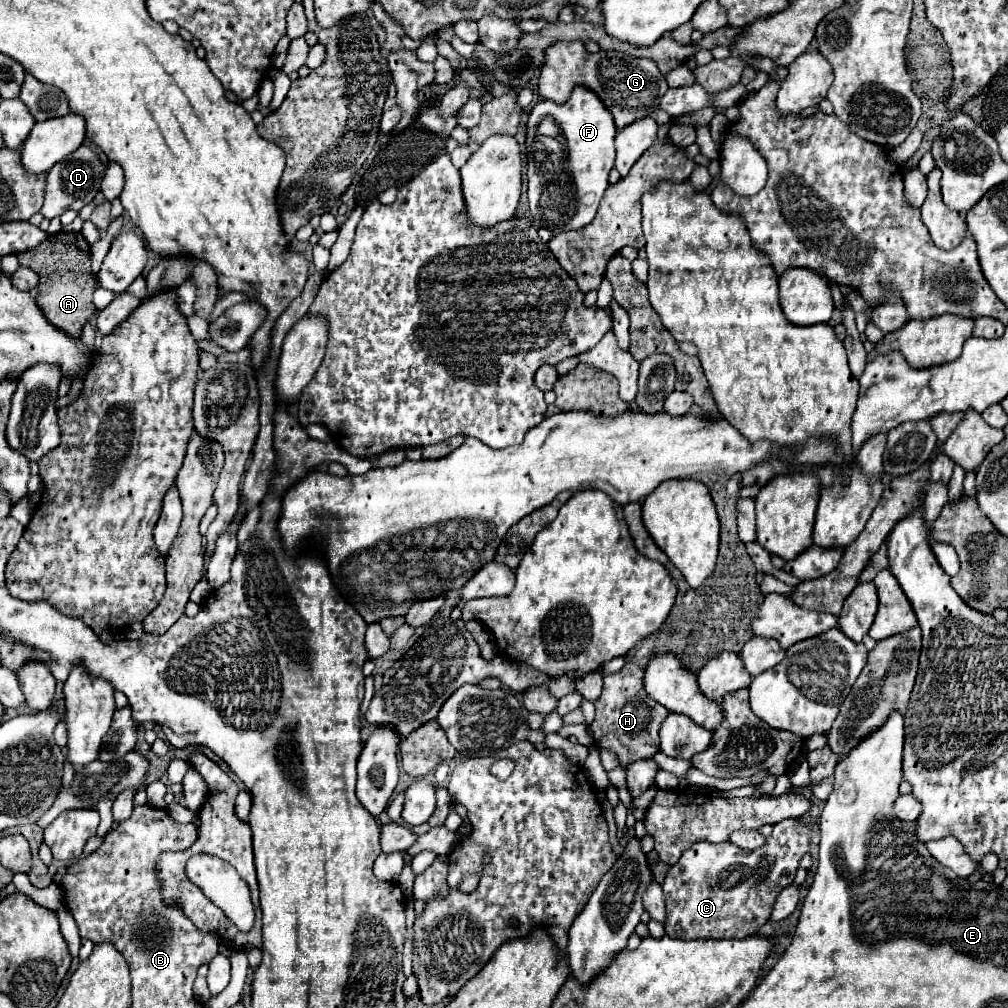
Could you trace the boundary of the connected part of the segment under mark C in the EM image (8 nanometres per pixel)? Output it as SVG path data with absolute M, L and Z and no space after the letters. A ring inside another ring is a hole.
M785 819L775 827L765 843L765 865L761 851L743 851L733 843L697 843L687 849L677 865L669 867L663 893L665 905L671 909L675 899L675 919L669 917L669 926L664 927L669 936L679 939L745 939L755 935L769 919L771 905L779 891L793 883L801 857L809 851L809 829L795 821ZM675 923L675 928L670 927Z

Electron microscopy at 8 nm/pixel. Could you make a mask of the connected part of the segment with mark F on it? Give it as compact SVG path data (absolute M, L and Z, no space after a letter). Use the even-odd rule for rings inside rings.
M577 85L573 89L569 101L557 105L555 101L539 101L533 105L529 111L527 119L527 193L529 193L529 209L531 215L537 223L537 227L545 227L551 233L563 233L571 229L581 229L589 225L597 213L597 207L603 199L605 189L609 187L609 171L613 169L615 163L615 139L617 127L613 125L613 115L605 105L599 101L599 97L583 87ZM551 115L555 123L561 127L565 139L567 139L567 177L565 183L559 185L557 173L551 175L551 179L545 179L543 169L535 163L535 135L537 135L537 125L541 123L543 117Z

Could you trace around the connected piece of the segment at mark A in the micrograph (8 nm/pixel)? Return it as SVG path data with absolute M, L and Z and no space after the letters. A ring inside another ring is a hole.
M51 235L41 247L35 247L33 251L23 251L17 257L15 255L5 255L1 261L1 271L5 275L13 275L17 267L29 267L39 275L39 295L37 295L37 305L45 313L45 317L59 329L67 331L71 337L81 337L83 325L91 319L95 313L93 307L93 291L97 289L95 275L91 271L91 253L89 245L77 245L73 239L71 243L63 243L59 251L59 235ZM29 253L29 259L27 259Z

